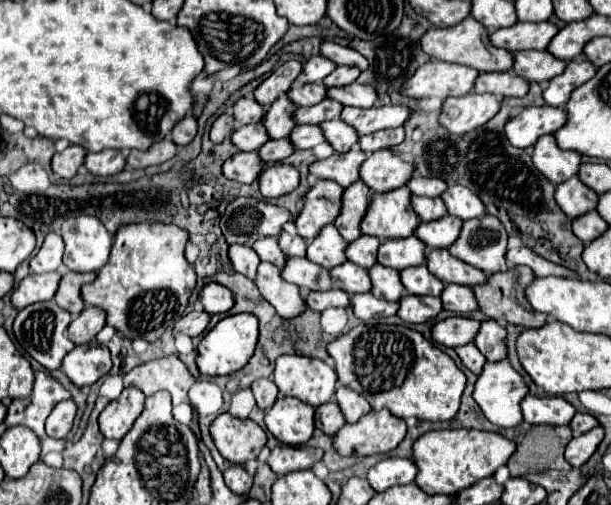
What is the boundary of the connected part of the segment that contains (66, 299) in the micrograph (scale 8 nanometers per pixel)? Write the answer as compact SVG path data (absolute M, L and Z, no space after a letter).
M68 271L62 277L62 281L60 281L60 287L58 287L56 295L54 295L54 301L76 317L84 309L84 301L80 297L80 287L84 283L92 283L94 279L96 279L96 273L74 273L74 271Z

